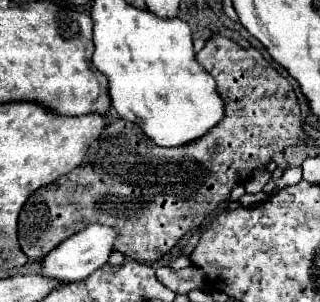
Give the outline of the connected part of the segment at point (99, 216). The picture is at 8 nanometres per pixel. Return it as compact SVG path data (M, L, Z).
M213 34L213 36L209 38L207 46L197 54L197 60L199 60L199 64L203 64L203 68L205 68L209 74L213 74L215 80L217 80L219 92L221 92L221 96L223 96L223 100L225 100L225 118L223 118L215 128L211 128L201 140L197 140L197 142L193 142L193 144L187 144L187 146L183 146L183 148L161 148L161 146L155 146L137 126L133 126L133 124L127 122L127 120L109 122L107 128L103 130L103 134L89 146L89 152L87 152L85 160L83 160L83 164L79 164L73 172L61 176L57 182L51 182L51 184L47 184L47 186L39 188L39 190L33 192L33 194L29 196L29 200L25 202L25 206L23 206L21 214L19 214L19 244L21 244L23 252L25 252L29 258L41 260L43 256L49 254L49 250L53 250L57 244L61 244L63 240L67 240L67 238L73 236L75 232L81 232L81 230L87 228L89 224L99 222L99 224L107 224L107 226L111 226L111 228L115 228L115 230L119 232L117 250L121 250L125 256L129 256L129 258L133 258L133 260L137 260L137 262L155 262L155 260L159 260L163 254L167 254L167 252L179 242L179 238L181 238L185 232L189 232L189 230L193 230L193 228L199 228L199 226L205 222L205 218L207 218L213 210L219 208L219 204L223 204L225 200L229 200L229 192L231 192L237 184L245 184L245 182L251 178L251 170L253 170L253 168L257 168L257 166L267 166L269 160L271 160L271 156L273 156L275 152L283 152L287 146L299 144L299 142L301 142L301 138L303 138L301 114L299 114L299 104L297 104L297 96L295 96L295 92L293 92L293 86L291 86L291 82L289 82L287 78L283 78L275 68L271 68L271 64L269 64L257 50L255 50L255 52L247 52L245 48L241 48L239 44L235 44L233 40L229 40L229 38L221 36L221 34Z

